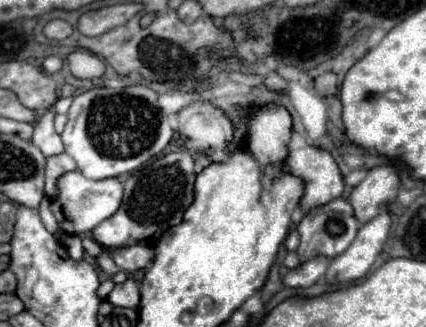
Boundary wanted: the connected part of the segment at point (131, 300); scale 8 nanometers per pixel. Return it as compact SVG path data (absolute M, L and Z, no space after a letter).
M128 278L124 284L116 284L114 290L106 296L106 300L112 306L124 306L124 308L138 308L140 304L140 294L138 294L138 284Z

